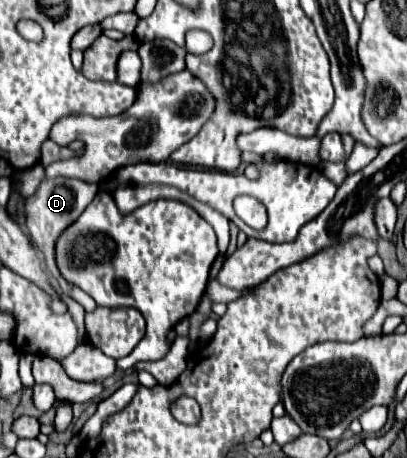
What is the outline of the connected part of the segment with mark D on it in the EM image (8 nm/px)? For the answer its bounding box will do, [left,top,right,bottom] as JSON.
[25,179,99,311]

